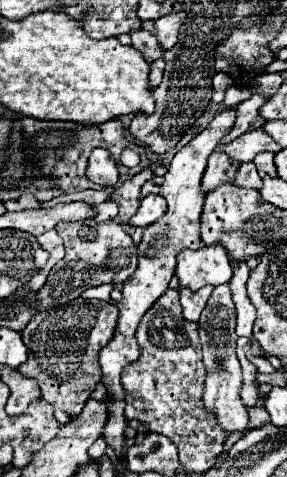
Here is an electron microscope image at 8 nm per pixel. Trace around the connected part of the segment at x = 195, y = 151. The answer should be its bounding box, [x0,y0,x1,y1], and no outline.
[100,106,238,458]

